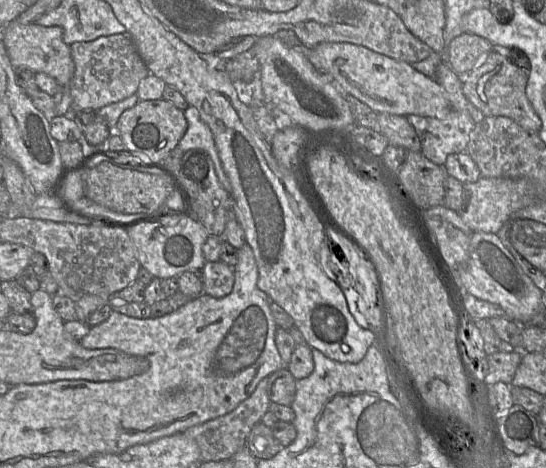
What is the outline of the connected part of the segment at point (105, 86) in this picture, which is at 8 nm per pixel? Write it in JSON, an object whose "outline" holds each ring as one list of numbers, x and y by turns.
{"outline":[[126,33,102,36,93,41,75,42,70,48,75,64,70,82,73,112,98,110,136,94,140,81,149,75,149,70]]}

